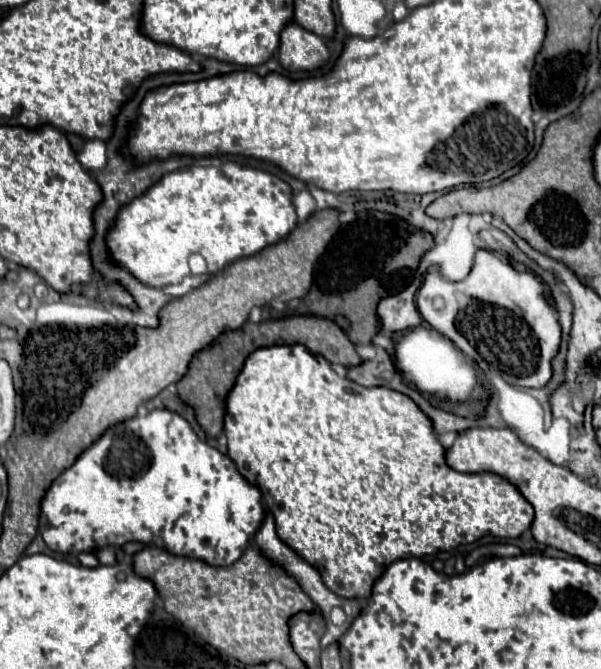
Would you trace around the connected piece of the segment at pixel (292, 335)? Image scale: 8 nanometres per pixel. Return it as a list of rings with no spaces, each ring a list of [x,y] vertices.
[[[293,316],[277,322],[263,322],[263,324],[245,324],[243,328],[235,332],[223,334],[217,342],[213,342],[209,348],[201,350],[189,366],[189,372],[183,380],[177,382],[179,396],[195,408],[197,422],[203,426],[207,436],[219,438],[223,434],[223,416],[225,416],[225,402],[235,386],[235,380],[239,372],[243,370],[243,364],[247,356],[259,348],[269,346],[293,346],[293,344],[305,344],[313,354],[325,356],[333,364],[341,364],[345,368],[353,368],[363,364],[363,358],[355,352],[353,342],[345,336],[345,332],[327,318],[317,316]]]

